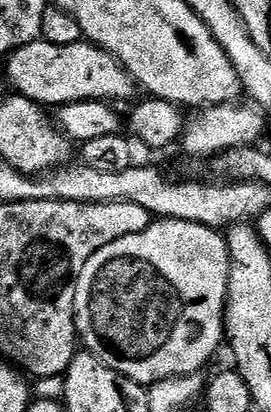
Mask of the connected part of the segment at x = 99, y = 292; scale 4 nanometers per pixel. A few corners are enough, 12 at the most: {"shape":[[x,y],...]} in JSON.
{"shape":[[157,218],[76,277],[83,350],[141,385],[225,342],[228,241]]}

